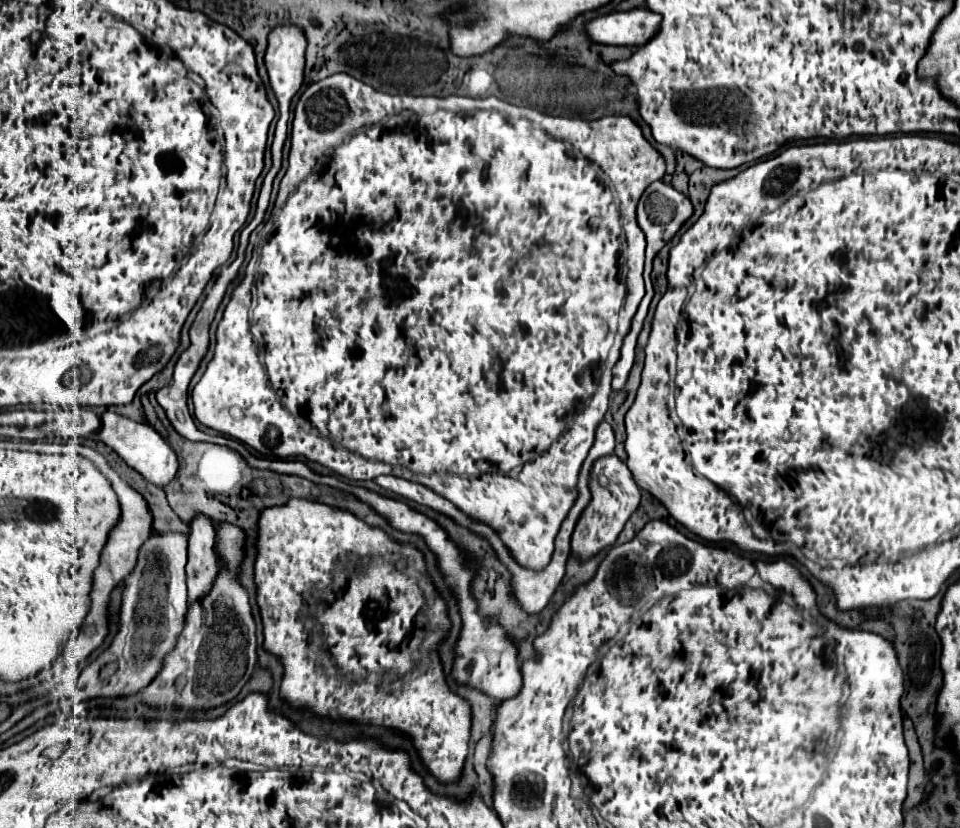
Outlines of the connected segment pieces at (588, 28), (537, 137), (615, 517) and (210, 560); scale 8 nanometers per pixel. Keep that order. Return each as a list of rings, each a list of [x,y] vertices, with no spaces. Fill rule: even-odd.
[[[637,7],[631,11],[601,15],[597,19],[585,21],[585,35],[591,41],[605,45],[641,47],[641,43],[647,43],[653,37],[659,21],[661,15]]]
[[[337,73],[327,79],[321,79],[305,89],[305,93],[299,97],[297,107],[295,107],[295,119],[293,119],[293,133],[291,133],[291,148],[288,157],[287,173],[281,180],[278,196],[275,203],[285,203],[279,217],[275,219],[275,233],[271,239],[263,245],[261,257],[257,261],[257,267],[253,272],[246,269],[244,278],[236,285],[231,295],[229,305],[225,307],[223,319],[219,321],[217,327],[217,343],[215,343],[215,355],[207,363],[207,369],[201,377],[201,381],[193,389],[193,403],[195,403],[195,417],[229,437],[235,437],[243,441],[245,445],[253,447],[257,453],[269,459],[291,459],[295,455],[315,461],[323,467],[329,467],[331,471],[351,479],[351,481],[367,481],[377,475],[397,475],[407,481],[425,485],[433,489],[433,493],[445,497],[457,509],[467,513],[467,517],[473,517],[473,521],[481,521],[489,527],[495,529],[503,545],[513,553],[513,559],[529,569],[529,571],[539,571],[545,569],[545,563],[551,561],[553,555],[553,541],[555,535],[567,517],[569,509],[573,507],[577,499],[577,477],[579,469],[595,441],[595,429],[604,419],[608,410],[609,397],[612,393],[612,368],[620,357],[620,349],[624,337],[630,330],[632,319],[637,308],[645,295],[645,285],[643,280],[644,260],[646,239],[639,225],[635,223],[635,207],[645,191],[647,185],[653,181],[661,179],[665,173],[665,161],[663,157],[649,145],[649,141],[641,135],[639,125],[627,117],[627,115],[607,115],[595,121],[585,121],[585,119],[567,119],[567,117],[549,117],[543,115],[533,107],[516,106],[506,101],[501,101],[497,97],[467,97],[458,95],[449,95],[447,97],[437,96],[414,96],[407,94],[381,93],[373,89],[371,85],[347,75],[347,73]],[[253,289],[257,293],[257,305],[253,309],[253,321],[250,324],[250,313],[253,301]],[[255,327],[257,339],[263,341],[263,363],[259,361],[259,347],[255,343],[255,333],[251,331]],[[521,467],[521,473],[509,473],[513,469]]]
[[[617,455],[601,457],[595,461],[591,469],[589,487],[591,487],[591,503],[581,513],[571,537],[571,555],[579,557],[579,561],[587,561],[605,547],[611,547],[641,501],[641,491],[633,479],[633,473]]]
[[[197,513],[197,517],[189,523],[189,561],[185,567],[189,601],[197,601],[209,591],[209,585],[219,569],[219,561],[213,551],[213,531],[213,523],[205,517],[205,513]]]

